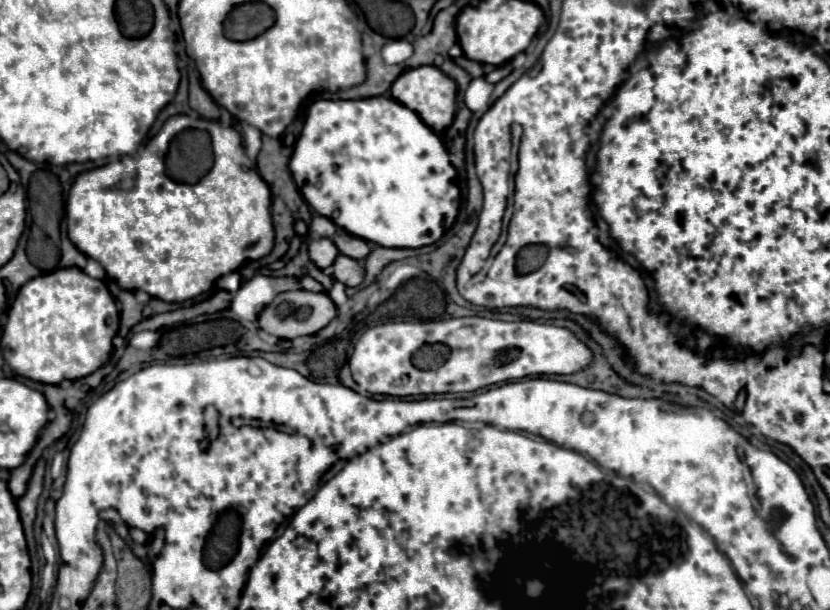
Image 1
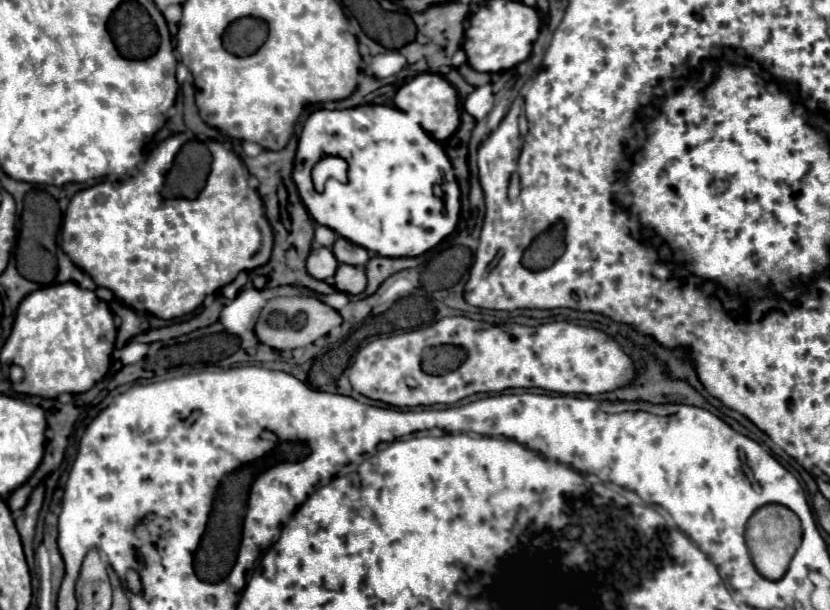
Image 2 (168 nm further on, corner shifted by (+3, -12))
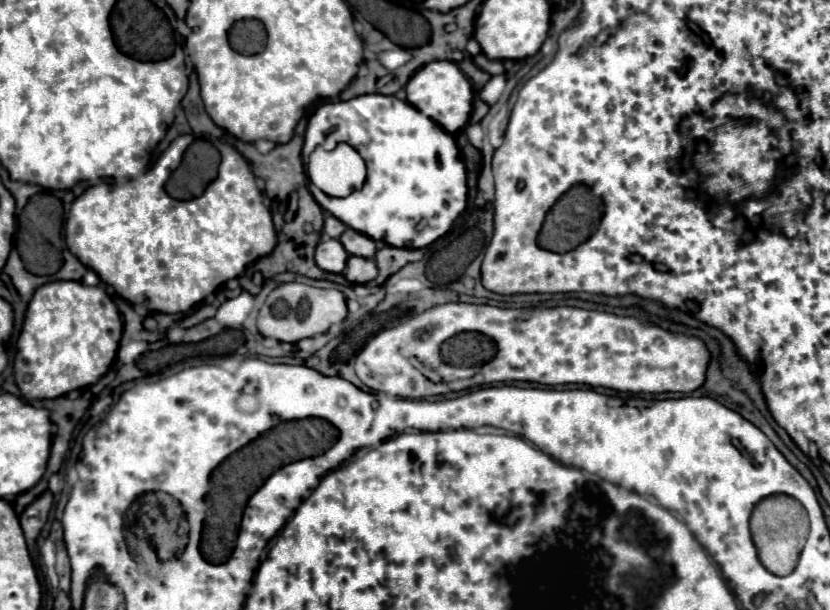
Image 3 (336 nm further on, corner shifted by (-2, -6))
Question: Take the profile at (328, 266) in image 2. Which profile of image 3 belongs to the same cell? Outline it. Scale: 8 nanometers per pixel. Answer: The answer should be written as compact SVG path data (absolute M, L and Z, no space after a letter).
M327 238L321 240L317 244L315 250L315 264L325 270L325 272L333 272L333 274L341 274L345 270L345 262L347 262L349 254L345 252L345 248L341 248L339 240Z

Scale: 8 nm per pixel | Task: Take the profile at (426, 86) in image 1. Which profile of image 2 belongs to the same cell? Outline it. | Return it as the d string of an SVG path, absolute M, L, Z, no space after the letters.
M424 72L414 78L410 78L394 96L396 108L404 110L408 116L412 116L428 134L432 134L436 140L448 140L458 124L460 124L460 112L458 112L458 92L456 88L440 74Z

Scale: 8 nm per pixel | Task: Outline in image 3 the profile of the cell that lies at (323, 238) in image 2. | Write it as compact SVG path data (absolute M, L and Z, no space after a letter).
M325 216L323 232L325 232L325 236L329 236L329 238L339 238L341 236L341 232L345 232L345 224L341 224L341 220L337 220L335 216Z

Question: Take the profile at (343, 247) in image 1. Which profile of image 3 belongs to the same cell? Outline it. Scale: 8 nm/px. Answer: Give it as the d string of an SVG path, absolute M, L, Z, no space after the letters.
M347 228L339 242L343 244L343 248L351 254L351 256L363 256L363 258L373 258L377 252L377 246L373 240L369 240L367 236L361 236L359 232L353 232L353 228Z

